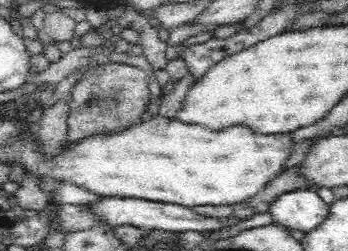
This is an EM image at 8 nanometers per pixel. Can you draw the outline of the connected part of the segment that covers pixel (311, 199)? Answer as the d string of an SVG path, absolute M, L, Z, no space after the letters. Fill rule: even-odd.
M301 189L278 196L269 207L268 214L275 225L308 233L324 222L329 206L316 191Z

